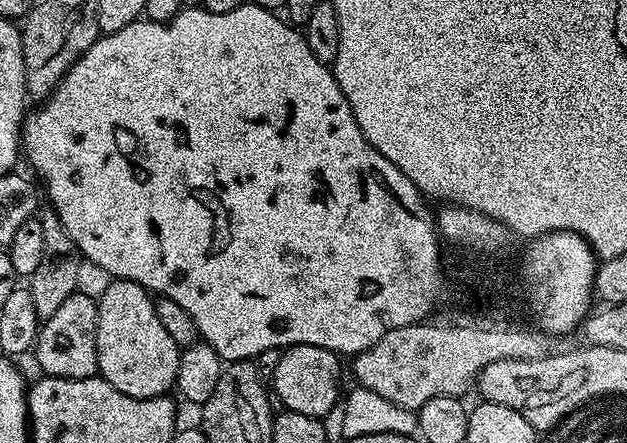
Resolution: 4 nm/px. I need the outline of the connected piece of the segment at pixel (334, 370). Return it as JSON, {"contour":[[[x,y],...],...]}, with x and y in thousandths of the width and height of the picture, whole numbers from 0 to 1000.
{"contour":[[[463,779],[451,792],[447,817],[434,844],[434,885],[442,910],[445,903],[450,910],[448,919],[459,930],[518,944],[523,926],[542,910],[542,887],[547,883],[544,819],[547,822],[547,815],[539,797],[525,795],[510,781]]]}

